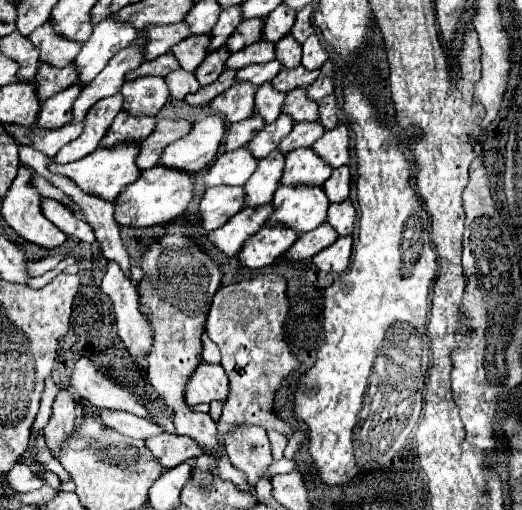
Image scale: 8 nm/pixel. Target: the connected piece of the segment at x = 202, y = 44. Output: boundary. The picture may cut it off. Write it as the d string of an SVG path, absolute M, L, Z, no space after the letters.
M189 36L181 44L175 44L171 52L175 54L183 70L193 72L195 66L199 66L207 56L205 48L207 48L207 36Z

